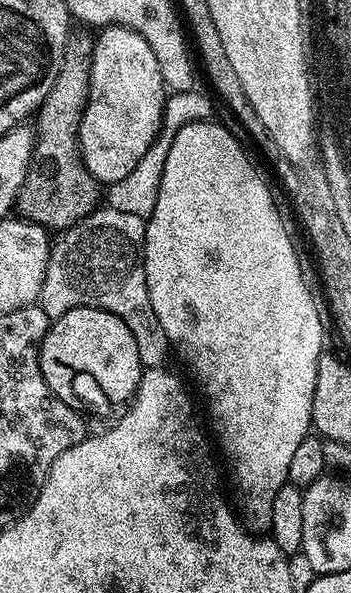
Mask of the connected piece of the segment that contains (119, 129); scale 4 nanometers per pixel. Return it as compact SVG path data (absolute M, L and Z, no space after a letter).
M117 25L101 28L97 32L94 51L90 54L90 92L78 126L78 153L82 156L82 164L88 169L88 173L92 173L99 184L124 181L124 177L128 177L128 173L136 169L140 157L148 153L148 145L152 145L162 127L162 110L167 94L168 88L162 80L156 53L152 53L152 45L148 45L148 41L140 37L140 33Z

